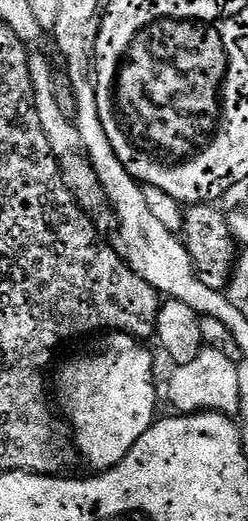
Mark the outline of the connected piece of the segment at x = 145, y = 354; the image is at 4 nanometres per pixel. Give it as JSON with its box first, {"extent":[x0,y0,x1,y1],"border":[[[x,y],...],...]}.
{"extent":[58,332,158,471],"border":[[[111,332],[101,339],[102,346],[95,353],[72,358],[58,373],[58,405],[62,408],[61,416],[68,422],[77,452],[86,456],[87,463],[94,471],[105,471],[119,465],[124,455],[132,451],[136,439],[140,439],[140,435],[144,435],[144,431],[148,431],[148,427],[154,424],[154,412],[158,409],[154,357],[145,349],[147,346],[127,333]]]}

